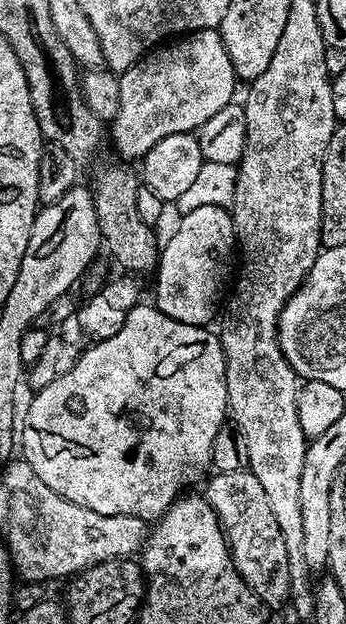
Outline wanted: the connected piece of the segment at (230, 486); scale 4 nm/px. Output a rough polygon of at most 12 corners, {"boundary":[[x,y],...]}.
{"boundary":[[214,473],[203,496],[264,606],[291,598],[287,544],[259,480]]}

